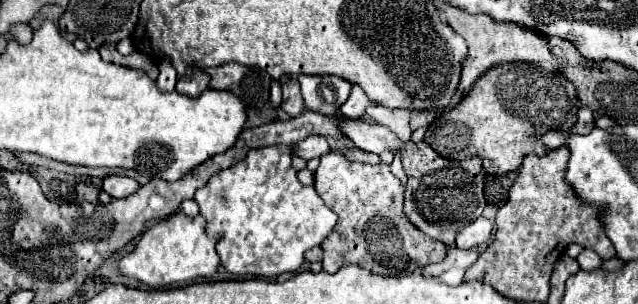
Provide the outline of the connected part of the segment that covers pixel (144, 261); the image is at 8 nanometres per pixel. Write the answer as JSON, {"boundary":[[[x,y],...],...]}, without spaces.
{"boundary":[[[179,212],[167,222],[149,228],[147,232],[141,234],[139,242],[135,244],[135,250],[129,252],[119,262],[121,272],[151,288],[187,286],[199,278],[213,276],[221,266],[219,254],[215,250],[219,236],[207,236],[205,226],[207,226],[207,220],[201,214],[189,218],[183,212]]]}

